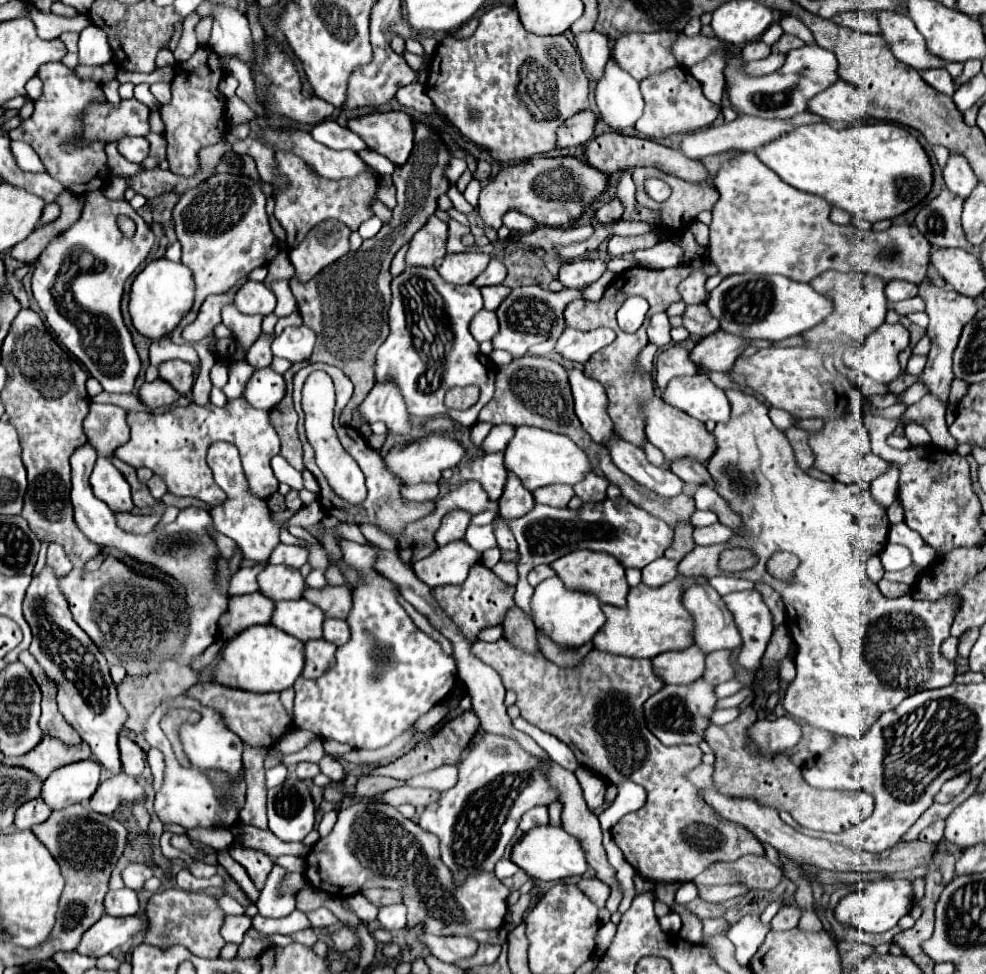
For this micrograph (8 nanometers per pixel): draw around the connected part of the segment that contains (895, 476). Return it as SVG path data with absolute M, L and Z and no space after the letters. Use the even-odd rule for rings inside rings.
M889 463L885 475L879 475L873 483L871 483L871 493L873 497L877 497L877 501L881 501L881 505L885 505L885 509L895 501L897 497L897 481L899 481L899 467L895 463Z

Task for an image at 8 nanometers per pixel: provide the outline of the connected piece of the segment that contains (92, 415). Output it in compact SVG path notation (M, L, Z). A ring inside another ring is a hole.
M91 403L89 415L83 421L83 431L89 445L97 451L97 457L113 455L113 451L129 439L125 415L127 411L117 405Z

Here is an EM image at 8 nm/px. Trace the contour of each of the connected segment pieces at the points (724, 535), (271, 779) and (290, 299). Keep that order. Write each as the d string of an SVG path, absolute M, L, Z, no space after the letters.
M721 523L709 525L709 527L695 527L693 541L697 545L715 545L715 543L727 543L733 537L733 531Z
M275 765L275 767L271 767L271 769L266 770L266 787L271 789L271 787L281 785L281 783L285 781L285 775L287 775L287 769L285 769L283 765Z
M275 281L275 283L271 285L271 291L273 291L275 297L277 297L275 313L293 313L293 311L297 309L295 297L293 297L287 281Z

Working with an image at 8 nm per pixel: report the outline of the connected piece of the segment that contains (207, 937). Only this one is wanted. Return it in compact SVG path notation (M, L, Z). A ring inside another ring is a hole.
M165 889L155 893L147 903L149 927L145 931L145 943L157 947L185 945L193 955L199 957L219 957L225 941L219 933L225 913L217 907L217 899L205 893L191 893L183 889Z

